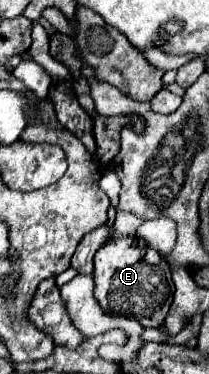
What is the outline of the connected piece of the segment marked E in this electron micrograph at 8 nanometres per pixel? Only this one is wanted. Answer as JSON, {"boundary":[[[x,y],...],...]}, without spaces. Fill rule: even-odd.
{"boundary":[[[120,236],[112,238],[94,256],[94,298],[108,314],[128,316],[138,320],[144,328],[160,328],[172,304],[170,266],[160,252],[146,246],[144,240]]]}

